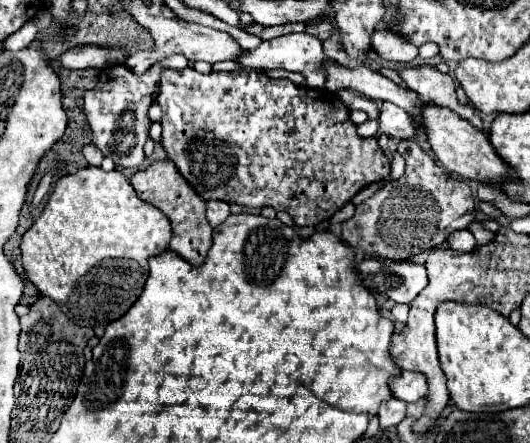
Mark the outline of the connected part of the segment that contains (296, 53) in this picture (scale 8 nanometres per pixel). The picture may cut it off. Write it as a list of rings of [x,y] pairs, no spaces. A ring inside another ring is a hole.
[[[287,34],[287,36],[279,36],[267,42],[261,42],[259,48],[255,50],[247,50],[247,54],[243,54],[243,58],[239,58],[237,62],[243,68],[283,68],[289,72],[299,72],[305,76],[307,86],[309,88],[323,88],[325,86],[325,66],[327,66],[327,56],[323,52],[322,41],[317,36],[311,34]]]

